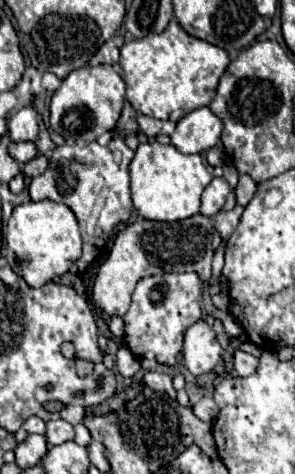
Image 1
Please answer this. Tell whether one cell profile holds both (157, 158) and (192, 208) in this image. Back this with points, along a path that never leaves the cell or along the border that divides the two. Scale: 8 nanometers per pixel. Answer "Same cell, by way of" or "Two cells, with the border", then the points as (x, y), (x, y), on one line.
Same cell, by way of (189, 179)

